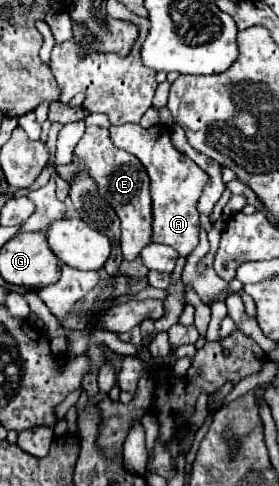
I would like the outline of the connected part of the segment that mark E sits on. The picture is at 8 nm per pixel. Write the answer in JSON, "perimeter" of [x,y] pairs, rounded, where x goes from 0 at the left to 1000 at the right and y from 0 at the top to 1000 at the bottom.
{"perimeter":[[[312,259],[297,284],[269,300],[262,333],[240,342],[204,342],[204,358],[254,374],[276,370],[305,350],[341,370],[355,399],[412,428],[427,453],[434,453],[434,519],[441,535],[477,535],[498,527],[505,510],[541,498],[541,403],[534,403],[534,362],[513,346],[513,337],[462,313],[427,309],[398,284],[384,263],[355,259]]]}

